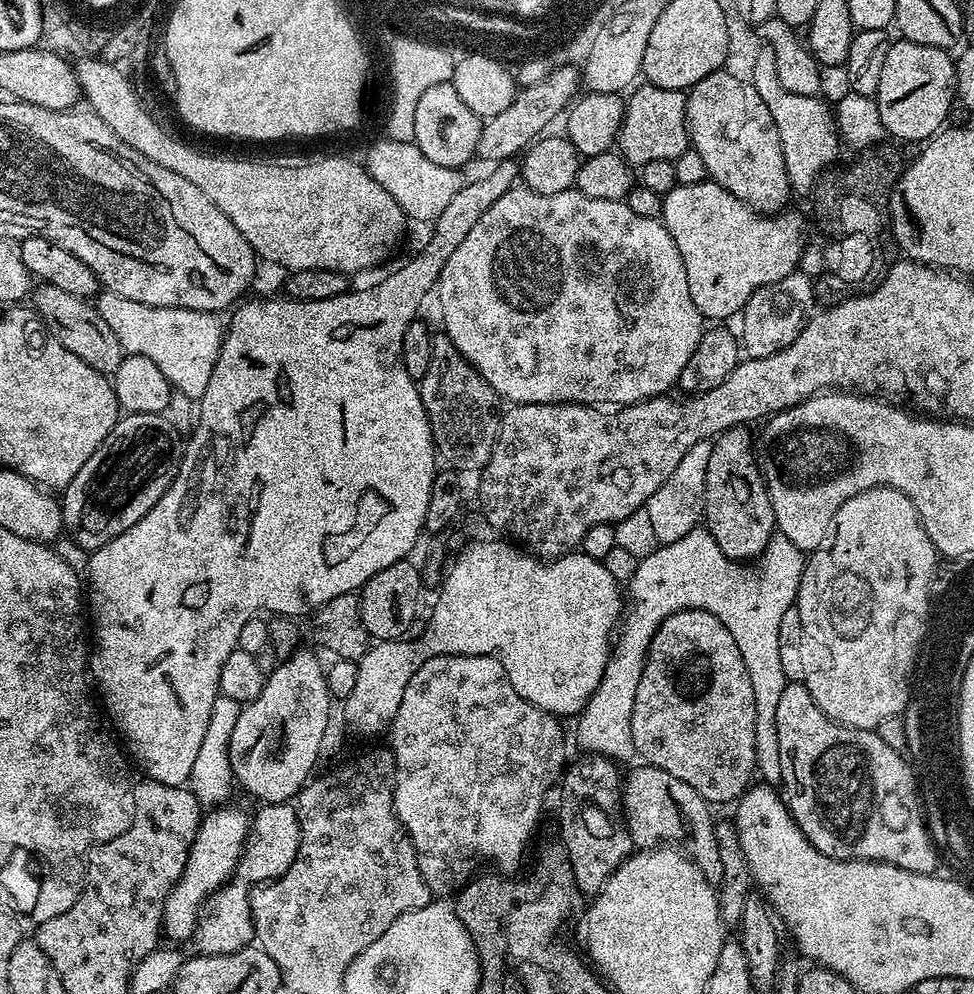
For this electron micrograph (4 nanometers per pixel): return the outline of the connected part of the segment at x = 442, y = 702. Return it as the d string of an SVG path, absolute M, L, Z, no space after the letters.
M430 656L425 659L422 667L414 674L414 678L410 678L410 682L406 686L406 690L402 694L402 698L396 705L396 716L392 720L390 729L390 747L394 758L396 759L396 785L394 786L394 806L396 807L396 817L400 820L400 825L404 827L404 831L408 833L410 842L416 851L418 858L418 870L422 870L422 878L426 882L428 889L437 897L444 898L449 894L455 894L477 875L482 869L483 862L493 857L500 868L512 868L512 865L517 862L517 855L526 852L528 848L528 839L532 836L532 831L536 828L536 823L540 820L540 807L544 804L544 795L553 788L554 785L561 779L562 773L566 768L566 760L564 764L564 732L560 729L561 721L553 716L550 712L542 711L538 706L534 706L530 702L526 702L526 698L522 698L522 694L518 694L518 690L514 690L514 686L510 686L510 678L506 678L506 670L502 670L502 662L498 662L493 656Z

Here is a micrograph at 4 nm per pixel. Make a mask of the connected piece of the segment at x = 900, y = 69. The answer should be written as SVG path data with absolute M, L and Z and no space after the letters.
M903 38L893 39L886 51L874 99L882 118L882 126L889 137L897 136L892 137L897 141L927 141L945 127L944 119L952 104L954 108L956 65L953 57L943 48L922 46Z

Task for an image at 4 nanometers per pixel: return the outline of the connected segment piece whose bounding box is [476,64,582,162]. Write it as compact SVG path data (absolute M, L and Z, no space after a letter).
M560 64L540 84L521 87L515 102L506 106L502 114L489 116L481 123L476 156L487 162L519 157L547 129L544 128L547 124L554 123L559 116L561 119L562 113L573 103L572 91L581 84L582 72L576 64Z

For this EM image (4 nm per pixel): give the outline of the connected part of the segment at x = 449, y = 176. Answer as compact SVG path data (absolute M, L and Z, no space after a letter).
M382 138L369 150L366 167L374 182L378 182L378 186L382 186L382 190L386 190L390 198L398 202L398 206L402 206L409 221L436 221L438 214L446 210L446 202L450 202L450 198L454 198L454 194L458 194L466 183L465 173L461 169L430 162L430 158L426 158L426 154L422 154L422 150L418 150L411 140Z

